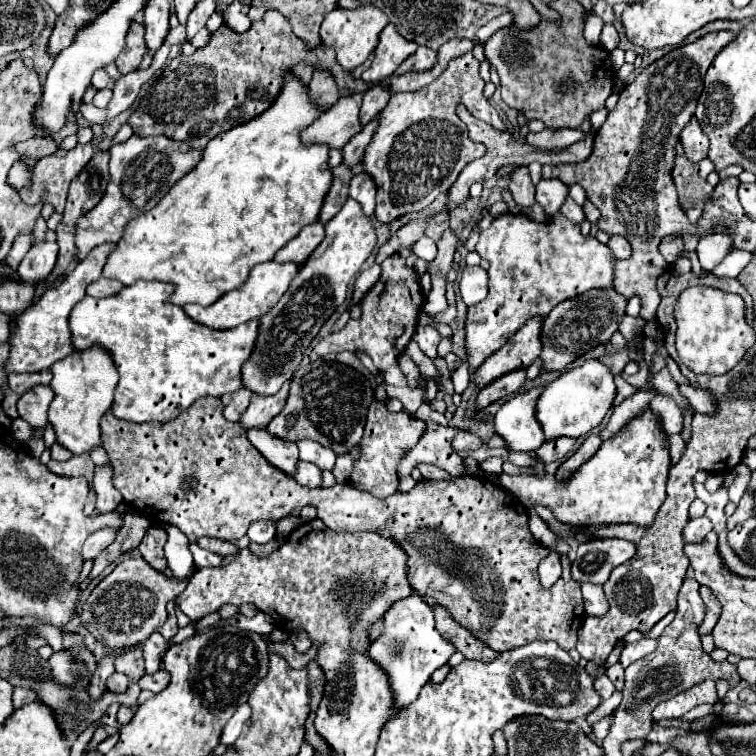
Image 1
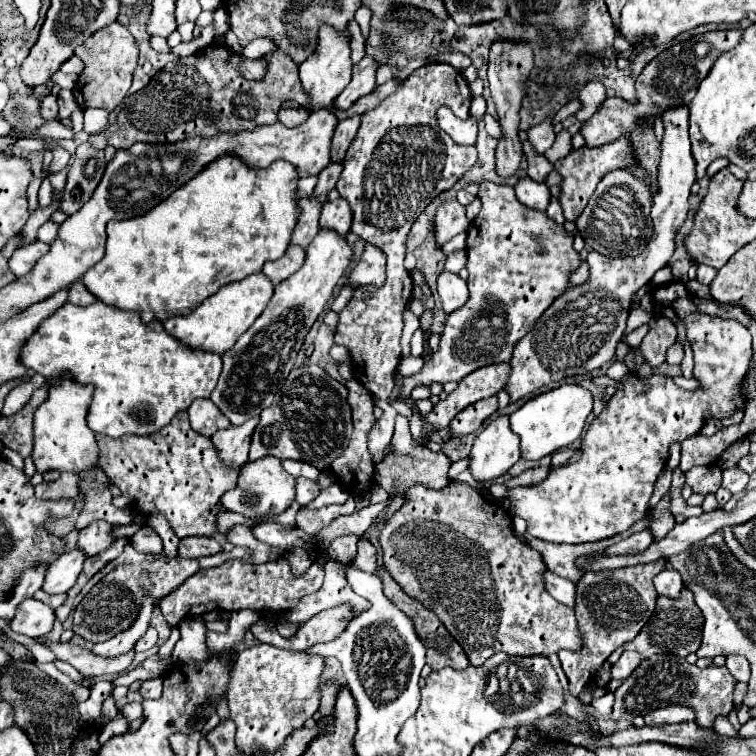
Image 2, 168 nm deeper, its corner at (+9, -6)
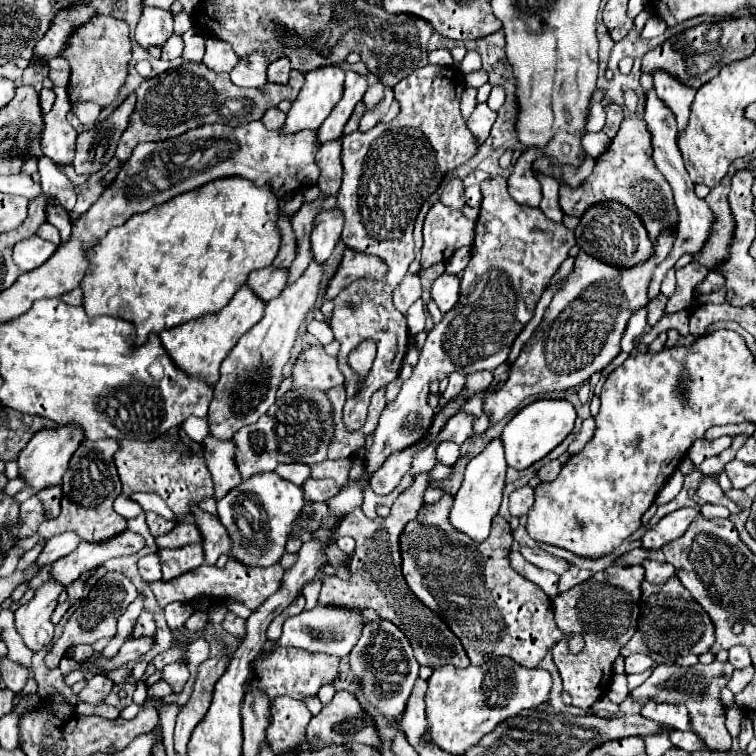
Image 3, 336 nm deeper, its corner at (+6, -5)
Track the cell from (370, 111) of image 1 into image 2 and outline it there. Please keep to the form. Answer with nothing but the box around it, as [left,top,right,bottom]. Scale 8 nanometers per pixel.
[332,114,362,160]

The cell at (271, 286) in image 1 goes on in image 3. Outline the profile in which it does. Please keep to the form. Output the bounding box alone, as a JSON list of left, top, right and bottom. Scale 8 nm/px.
[159,287,265,387]

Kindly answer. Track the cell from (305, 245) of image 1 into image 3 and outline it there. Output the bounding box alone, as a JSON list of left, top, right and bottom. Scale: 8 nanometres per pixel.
[245,265,287,303]

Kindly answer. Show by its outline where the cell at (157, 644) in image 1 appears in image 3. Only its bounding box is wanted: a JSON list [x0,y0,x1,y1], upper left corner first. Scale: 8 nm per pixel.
[133,609,155,637]

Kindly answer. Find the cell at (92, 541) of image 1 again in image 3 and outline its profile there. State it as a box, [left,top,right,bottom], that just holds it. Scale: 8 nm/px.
[15,581,63,651]

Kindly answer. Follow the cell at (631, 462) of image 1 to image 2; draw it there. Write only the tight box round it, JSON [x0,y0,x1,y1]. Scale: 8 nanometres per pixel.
[508,312,752,544]

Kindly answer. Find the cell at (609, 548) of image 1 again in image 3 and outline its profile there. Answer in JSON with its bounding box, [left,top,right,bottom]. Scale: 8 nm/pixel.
[643,507,701,549]

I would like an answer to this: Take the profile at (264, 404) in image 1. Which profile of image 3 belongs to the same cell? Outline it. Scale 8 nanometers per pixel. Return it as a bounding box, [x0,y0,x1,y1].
[203,437,241,501]

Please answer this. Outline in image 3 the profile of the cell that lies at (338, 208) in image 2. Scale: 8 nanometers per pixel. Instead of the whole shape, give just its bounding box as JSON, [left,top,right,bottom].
[311,209,343,263]

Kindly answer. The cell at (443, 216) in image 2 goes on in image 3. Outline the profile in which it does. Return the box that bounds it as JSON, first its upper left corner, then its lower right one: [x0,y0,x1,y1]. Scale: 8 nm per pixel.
[441,179,465,209]

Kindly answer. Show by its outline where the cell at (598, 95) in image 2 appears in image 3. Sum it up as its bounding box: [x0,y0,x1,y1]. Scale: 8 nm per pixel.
[587,103,606,133]

